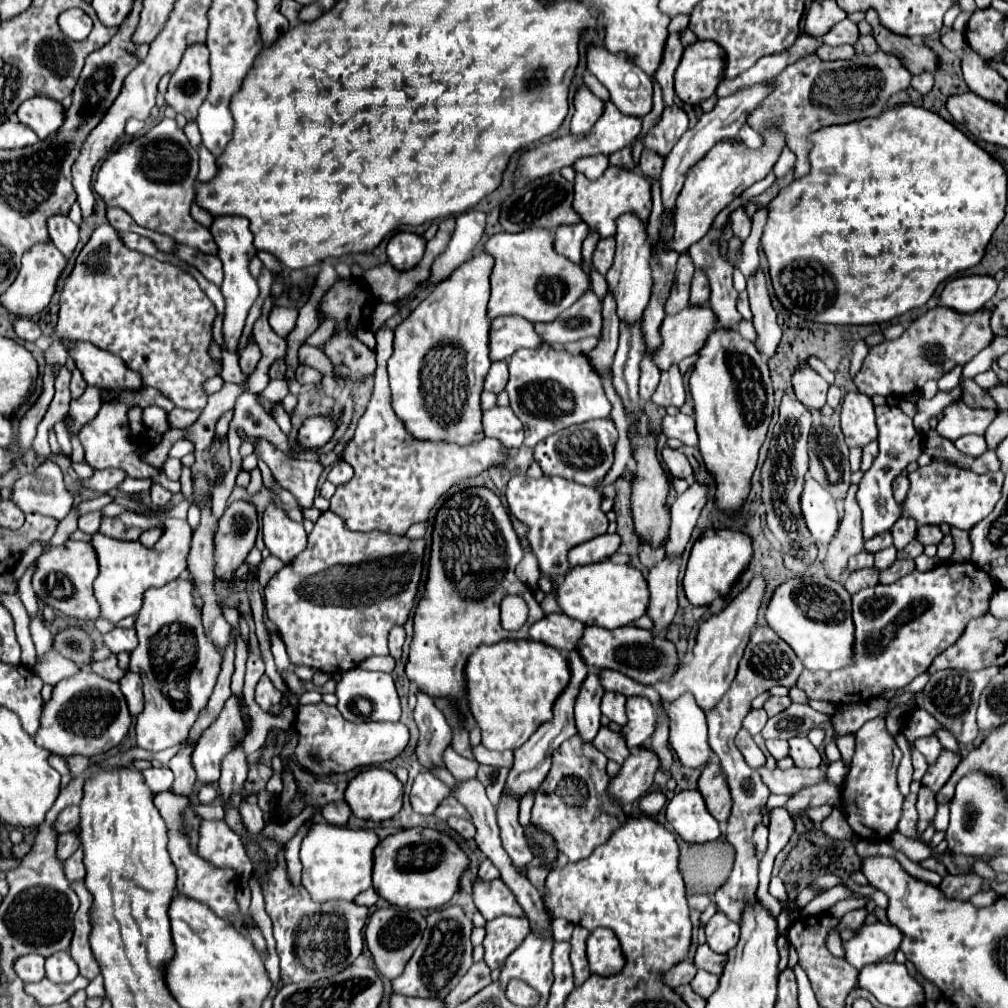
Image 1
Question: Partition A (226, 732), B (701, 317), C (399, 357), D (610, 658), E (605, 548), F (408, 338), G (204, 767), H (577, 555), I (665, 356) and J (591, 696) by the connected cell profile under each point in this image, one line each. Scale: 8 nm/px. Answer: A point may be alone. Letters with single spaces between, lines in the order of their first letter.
A G
B I
C F
D
E H
J

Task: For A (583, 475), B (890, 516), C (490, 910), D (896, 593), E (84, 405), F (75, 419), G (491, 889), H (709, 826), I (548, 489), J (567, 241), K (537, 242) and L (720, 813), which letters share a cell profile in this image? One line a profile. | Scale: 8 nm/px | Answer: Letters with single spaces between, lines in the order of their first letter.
A
B
C G
D
E F
H
I
J
K
L

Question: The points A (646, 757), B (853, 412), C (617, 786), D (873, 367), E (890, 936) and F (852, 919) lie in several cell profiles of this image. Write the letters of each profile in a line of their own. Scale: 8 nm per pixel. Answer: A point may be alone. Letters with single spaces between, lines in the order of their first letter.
A C
B
D
E
F

